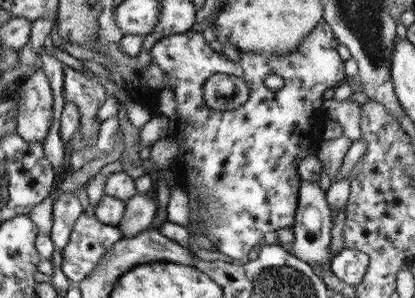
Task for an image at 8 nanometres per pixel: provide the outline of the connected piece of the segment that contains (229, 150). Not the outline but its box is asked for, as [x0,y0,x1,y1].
[148,21,346,262]

